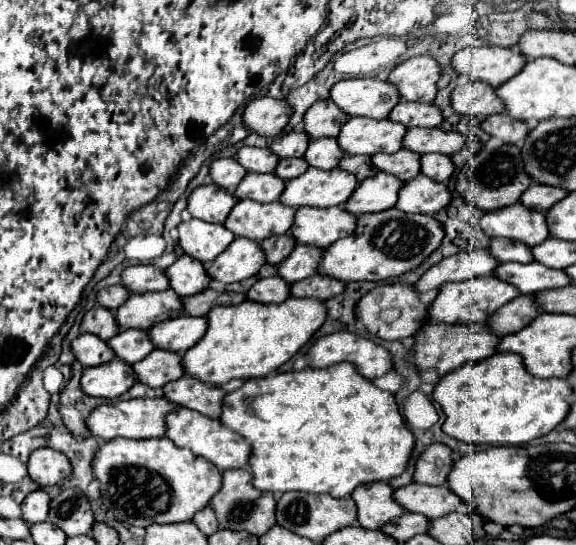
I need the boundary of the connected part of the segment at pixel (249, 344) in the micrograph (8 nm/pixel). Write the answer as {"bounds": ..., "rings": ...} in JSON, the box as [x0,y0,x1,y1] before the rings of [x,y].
{"bounds":[182,299,326,387],"rings":[[[286,299],[280,305],[244,301],[240,305],[214,307],[206,315],[208,329],[204,337],[182,355],[184,375],[216,387],[222,387],[230,379],[248,381],[266,377],[294,357],[324,319],[326,309],[318,299]]]}

